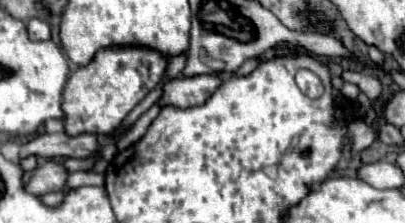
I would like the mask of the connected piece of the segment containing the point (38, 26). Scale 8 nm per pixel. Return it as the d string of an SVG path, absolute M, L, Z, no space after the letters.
M31 18L27 30L29 30L31 40L49 40L51 38L51 26L49 26L49 22L45 22L41 18Z

